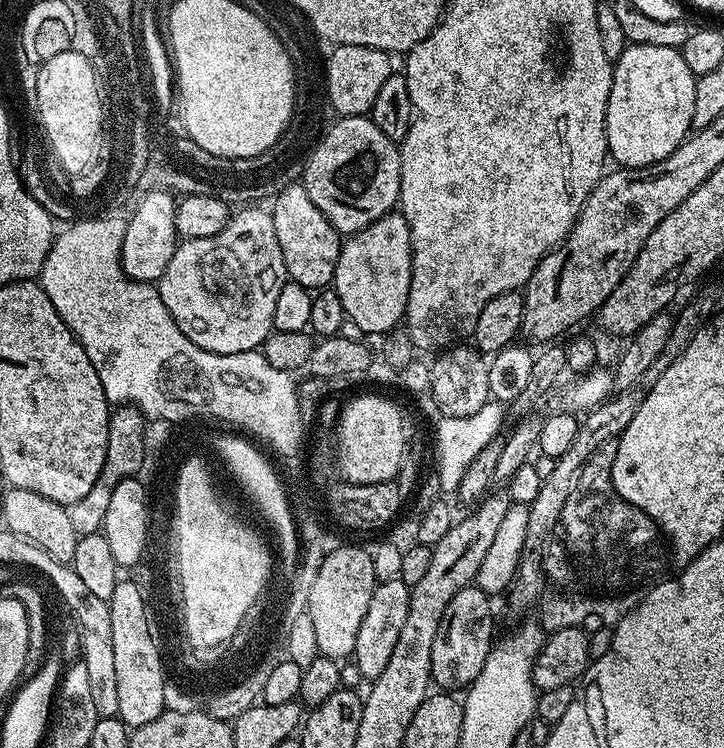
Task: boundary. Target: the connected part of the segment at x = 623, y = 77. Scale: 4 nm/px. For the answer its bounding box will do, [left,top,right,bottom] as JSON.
[606,44,697,169]

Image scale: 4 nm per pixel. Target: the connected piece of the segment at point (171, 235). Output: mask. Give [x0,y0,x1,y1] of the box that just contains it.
[120,191,176,282]

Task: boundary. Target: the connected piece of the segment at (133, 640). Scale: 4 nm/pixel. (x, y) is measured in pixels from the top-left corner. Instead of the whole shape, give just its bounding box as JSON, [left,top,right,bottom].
[108,579,166,730]

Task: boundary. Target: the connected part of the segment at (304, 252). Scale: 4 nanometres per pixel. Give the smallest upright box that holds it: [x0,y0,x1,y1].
[271,183,342,290]

